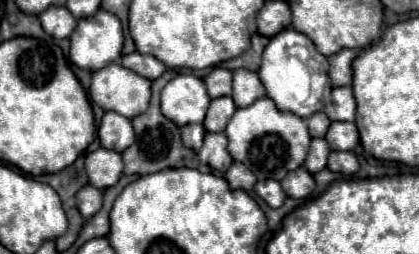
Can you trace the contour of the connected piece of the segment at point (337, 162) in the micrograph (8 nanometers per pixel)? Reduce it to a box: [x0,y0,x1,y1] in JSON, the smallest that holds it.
[327,152,359,176]

